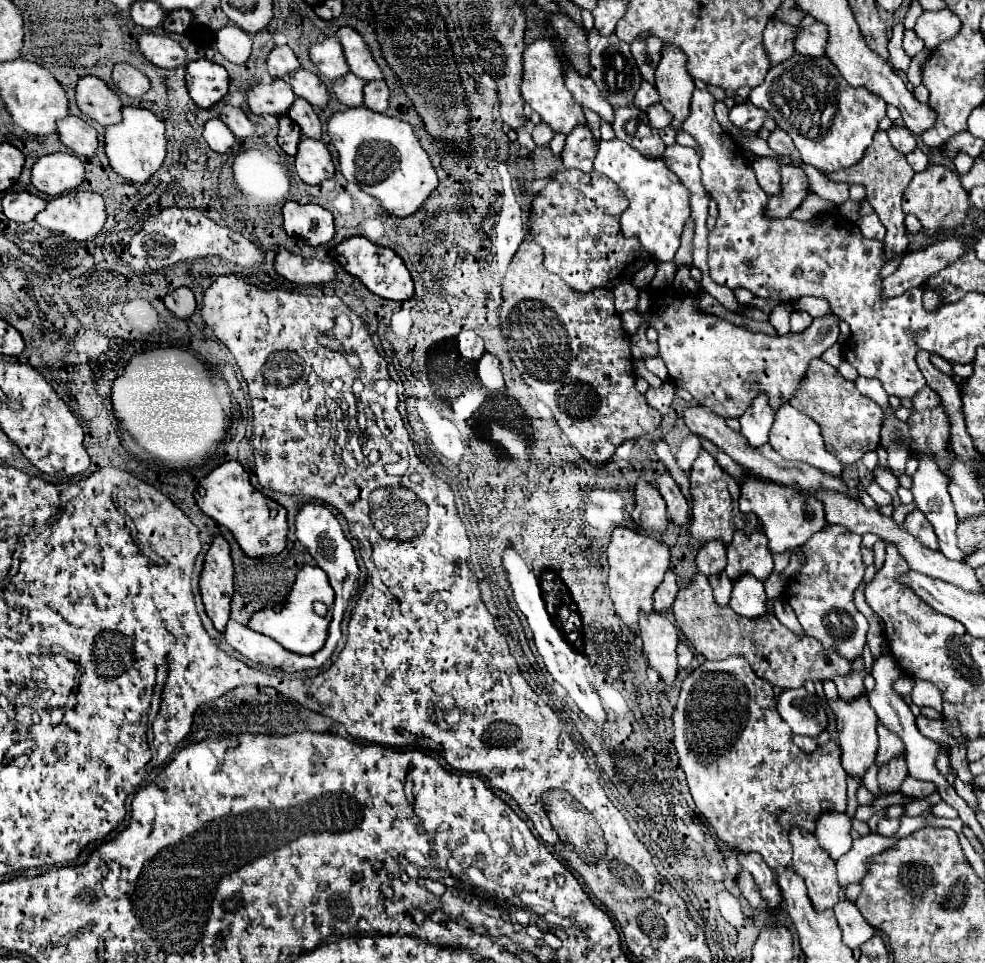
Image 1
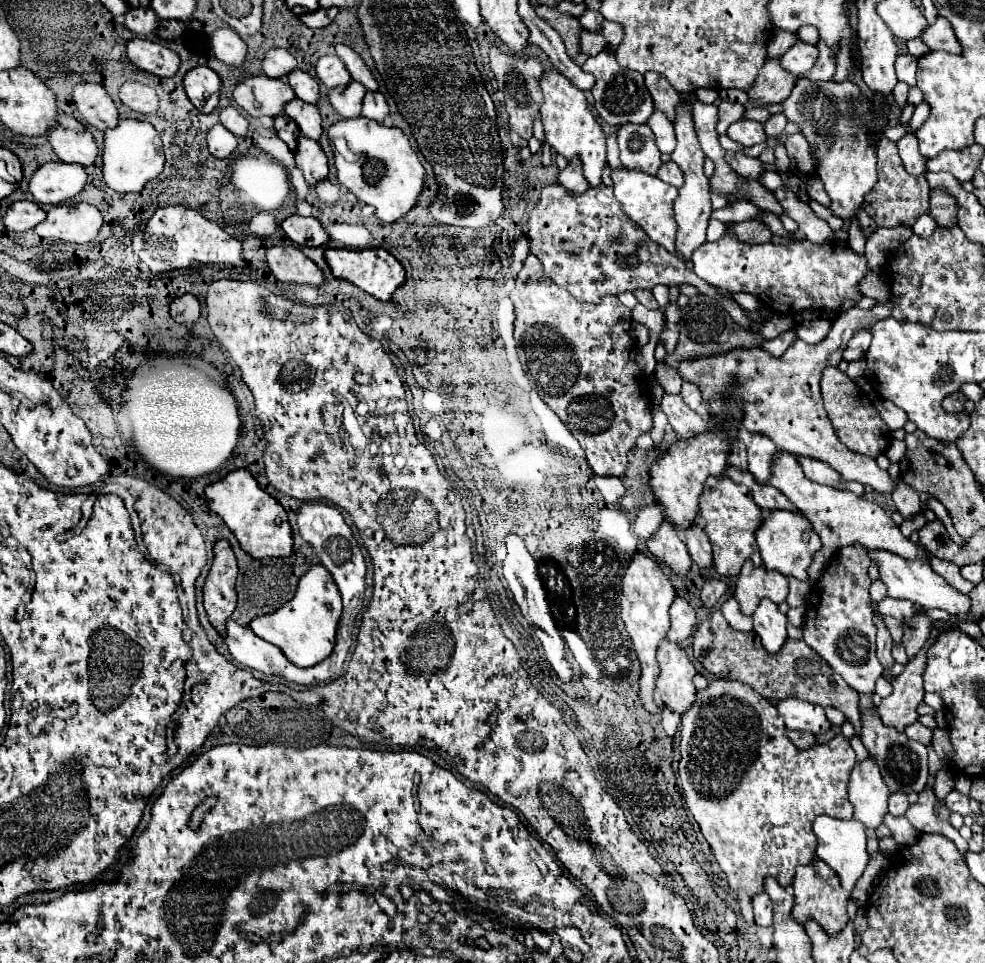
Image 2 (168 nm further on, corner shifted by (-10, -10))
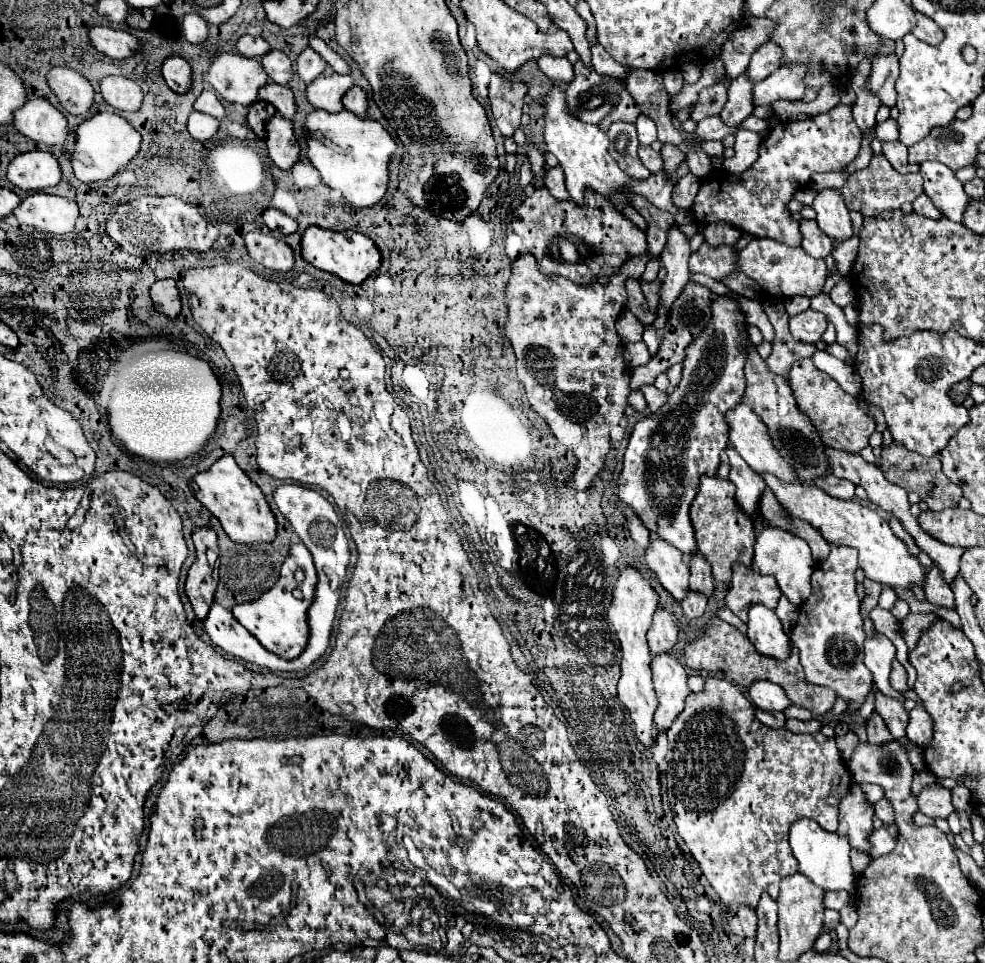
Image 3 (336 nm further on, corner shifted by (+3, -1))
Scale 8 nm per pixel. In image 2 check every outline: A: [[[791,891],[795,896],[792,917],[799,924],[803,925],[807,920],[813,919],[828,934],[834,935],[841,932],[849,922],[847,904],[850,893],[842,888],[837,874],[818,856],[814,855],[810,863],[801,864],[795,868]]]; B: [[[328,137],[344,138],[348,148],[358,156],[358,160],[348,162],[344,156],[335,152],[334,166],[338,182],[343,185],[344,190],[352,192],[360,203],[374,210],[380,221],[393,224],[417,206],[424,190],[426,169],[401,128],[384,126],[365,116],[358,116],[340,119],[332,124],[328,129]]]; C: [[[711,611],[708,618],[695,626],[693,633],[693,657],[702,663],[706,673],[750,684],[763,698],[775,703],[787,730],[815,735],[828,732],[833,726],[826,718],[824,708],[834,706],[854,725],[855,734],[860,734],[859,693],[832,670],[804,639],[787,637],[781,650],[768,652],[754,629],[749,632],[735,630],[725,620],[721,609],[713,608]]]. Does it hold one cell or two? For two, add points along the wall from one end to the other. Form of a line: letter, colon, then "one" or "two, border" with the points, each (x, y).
A: one
B: one
C: two, border (775, 703), (786, 697), (795, 697), (811, 703), (818, 703), (824, 707)

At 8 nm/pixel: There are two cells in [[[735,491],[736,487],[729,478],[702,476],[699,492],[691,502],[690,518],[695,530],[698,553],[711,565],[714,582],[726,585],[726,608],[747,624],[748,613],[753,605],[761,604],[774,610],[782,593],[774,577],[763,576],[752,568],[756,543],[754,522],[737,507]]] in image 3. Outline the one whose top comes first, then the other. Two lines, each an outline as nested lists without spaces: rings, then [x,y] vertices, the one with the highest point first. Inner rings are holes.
[[[702,476],[699,492],[690,507],[690,518],[695,530],[698,553],[701,553],[711,565],[714,582],[724,585],[731,582],[733,564],[752,567],[756,543],[754,522],[737,507],[735,491],[736,487],[729,478]]]
[[[733,564],[732,579],[726,588],[726,608],[746,624],[753,605],[761,604],[774,610],[782,596],[774,577],[763,576],[754,568],[743,564]]]

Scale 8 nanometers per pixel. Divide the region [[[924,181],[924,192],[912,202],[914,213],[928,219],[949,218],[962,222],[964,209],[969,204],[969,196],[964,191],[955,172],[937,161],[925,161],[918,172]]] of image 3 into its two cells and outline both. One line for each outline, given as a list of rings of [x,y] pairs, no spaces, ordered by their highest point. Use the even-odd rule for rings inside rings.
[[[925,161],[918,172],[924,181],[924,193],[934,201],[935,206],[945,211],[946,218],[962,222],[964,209],[969,204],[969,196],[964,191],[955,172],[937,161]]]
[[[924,192],[919,195],[919,197],[915,198],[915,201],[912,202],[912,204],[914,213],[917,213],[918,215],[923,215],[928,219],[934,220],[943,220],[943,218],[946,218],[945,211],[942,211],[938,206],[935,206],[934,201]]]

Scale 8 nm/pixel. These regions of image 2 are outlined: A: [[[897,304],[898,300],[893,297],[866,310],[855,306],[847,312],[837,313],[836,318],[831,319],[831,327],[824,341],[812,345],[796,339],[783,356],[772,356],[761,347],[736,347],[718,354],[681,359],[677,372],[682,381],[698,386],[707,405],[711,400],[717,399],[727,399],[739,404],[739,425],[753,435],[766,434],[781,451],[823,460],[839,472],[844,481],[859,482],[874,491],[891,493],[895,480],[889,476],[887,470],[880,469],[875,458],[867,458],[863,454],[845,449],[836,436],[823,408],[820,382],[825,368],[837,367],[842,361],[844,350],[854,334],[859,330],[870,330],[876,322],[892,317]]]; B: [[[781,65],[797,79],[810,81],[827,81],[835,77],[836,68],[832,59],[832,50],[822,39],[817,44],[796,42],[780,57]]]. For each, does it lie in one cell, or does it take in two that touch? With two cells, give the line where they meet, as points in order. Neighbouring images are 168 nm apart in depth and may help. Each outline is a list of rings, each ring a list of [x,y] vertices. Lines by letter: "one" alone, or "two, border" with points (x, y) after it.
A: one
B: two, border (817, 44), (818, 54), (815, 64), (806, 72), (797, 75)

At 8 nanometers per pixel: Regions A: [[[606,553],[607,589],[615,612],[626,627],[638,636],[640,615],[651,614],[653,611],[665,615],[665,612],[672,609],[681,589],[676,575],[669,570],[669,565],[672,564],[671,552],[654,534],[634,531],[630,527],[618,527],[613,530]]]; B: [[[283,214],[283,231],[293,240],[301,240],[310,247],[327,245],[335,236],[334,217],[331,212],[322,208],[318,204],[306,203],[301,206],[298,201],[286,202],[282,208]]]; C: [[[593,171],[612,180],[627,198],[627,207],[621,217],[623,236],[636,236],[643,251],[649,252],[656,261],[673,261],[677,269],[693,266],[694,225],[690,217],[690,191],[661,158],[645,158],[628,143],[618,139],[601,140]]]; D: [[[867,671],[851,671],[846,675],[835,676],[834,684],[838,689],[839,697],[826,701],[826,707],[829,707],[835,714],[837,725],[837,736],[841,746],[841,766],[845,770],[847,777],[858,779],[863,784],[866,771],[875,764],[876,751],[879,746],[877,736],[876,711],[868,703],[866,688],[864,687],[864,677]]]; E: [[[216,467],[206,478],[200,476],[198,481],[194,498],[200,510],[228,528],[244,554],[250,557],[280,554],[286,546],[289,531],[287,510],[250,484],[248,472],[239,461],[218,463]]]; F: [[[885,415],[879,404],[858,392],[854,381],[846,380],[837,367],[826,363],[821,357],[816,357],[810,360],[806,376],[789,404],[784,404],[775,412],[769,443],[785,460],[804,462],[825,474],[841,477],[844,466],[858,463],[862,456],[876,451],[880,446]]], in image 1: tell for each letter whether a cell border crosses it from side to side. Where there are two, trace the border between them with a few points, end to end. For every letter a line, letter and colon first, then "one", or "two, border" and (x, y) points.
A: two, border (668, 569), (653, 592), (652, 606), (654, 610)
B: one
C: two, border (689, 216), (683, 224), (679, 246), (673, 255), (673, 260)
D: two, border (839, 698), (848, 701), (860, 696), (865, 698)
E: one
F: two, border (789, 404), (805, 413), (817, 425), (820, 429), (825, 448), (843, 466)

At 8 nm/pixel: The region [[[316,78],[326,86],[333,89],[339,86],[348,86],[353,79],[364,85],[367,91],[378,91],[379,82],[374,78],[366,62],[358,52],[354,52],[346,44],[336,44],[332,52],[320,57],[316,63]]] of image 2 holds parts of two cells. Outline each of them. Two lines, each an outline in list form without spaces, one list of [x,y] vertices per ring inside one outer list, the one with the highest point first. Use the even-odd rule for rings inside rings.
[[[341,43],[333,46],[332,52],[344,62],[346,69],[353,80],[364,85],[364,87],[367,88],[367,91],[379,90],[379,82],[374,78],[372,72],[370,72],[370,68],[368,68],[366,62],[362,60],[358,52],[354,52],[350,46]]]
[[[334,52],[320,57],[316,63],[316,78],[326,86],[327,89],[333,89],[339,86],[348,86],[352,80],[346,65],[336,56]]]

